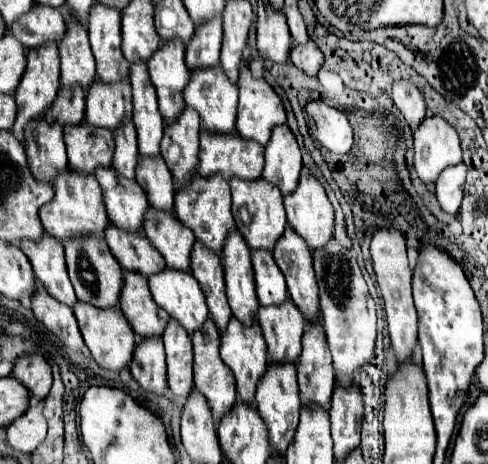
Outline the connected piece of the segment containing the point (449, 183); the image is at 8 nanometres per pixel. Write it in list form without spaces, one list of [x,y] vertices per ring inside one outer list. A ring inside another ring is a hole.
[[[460,162],[456,166],[448,166],[436,180],[436,196],[444,212],[456,214],[462,202],[462,190],[466,182],[466,166]]]

